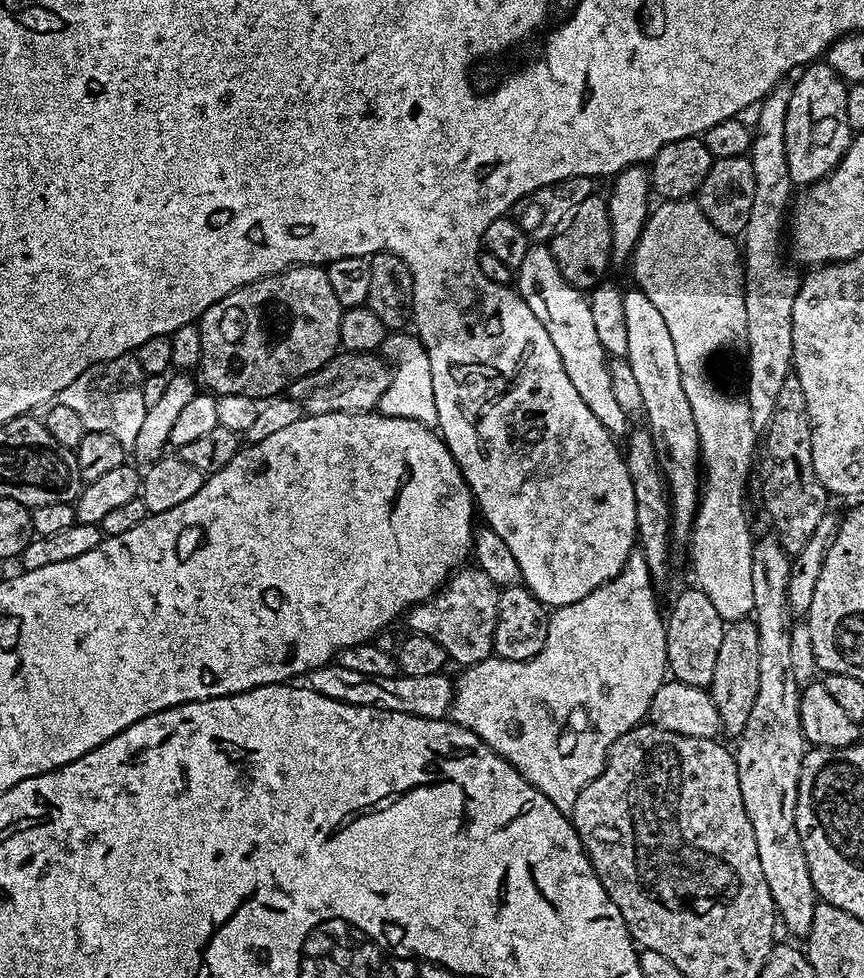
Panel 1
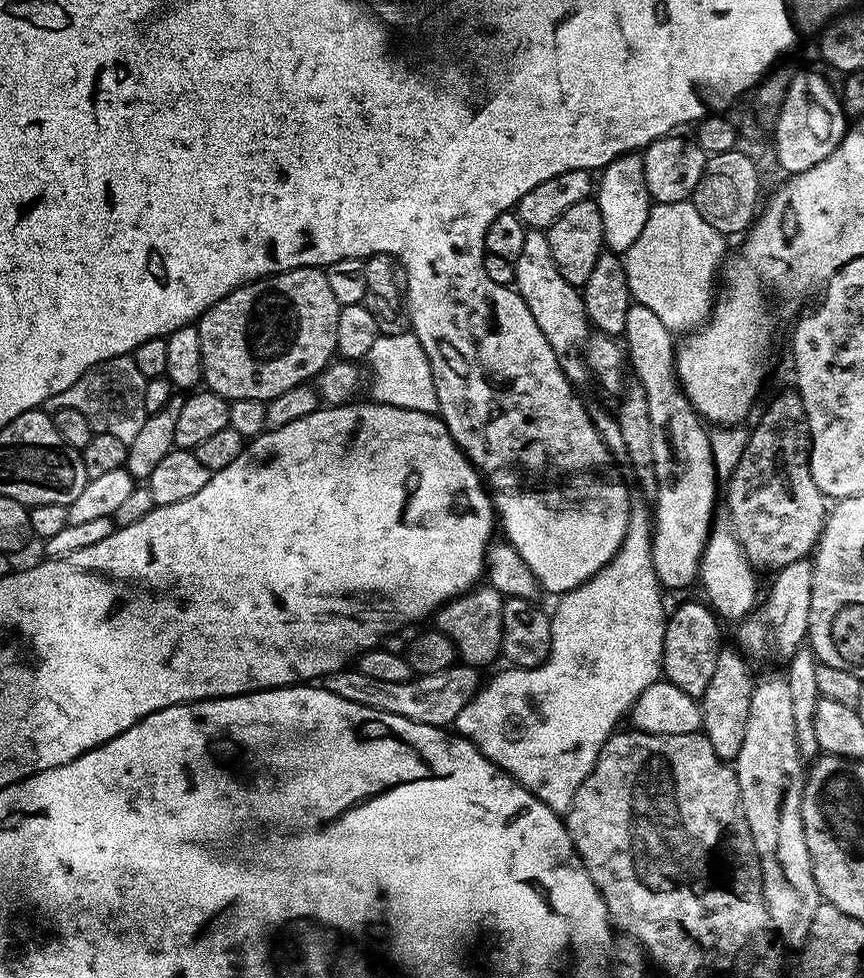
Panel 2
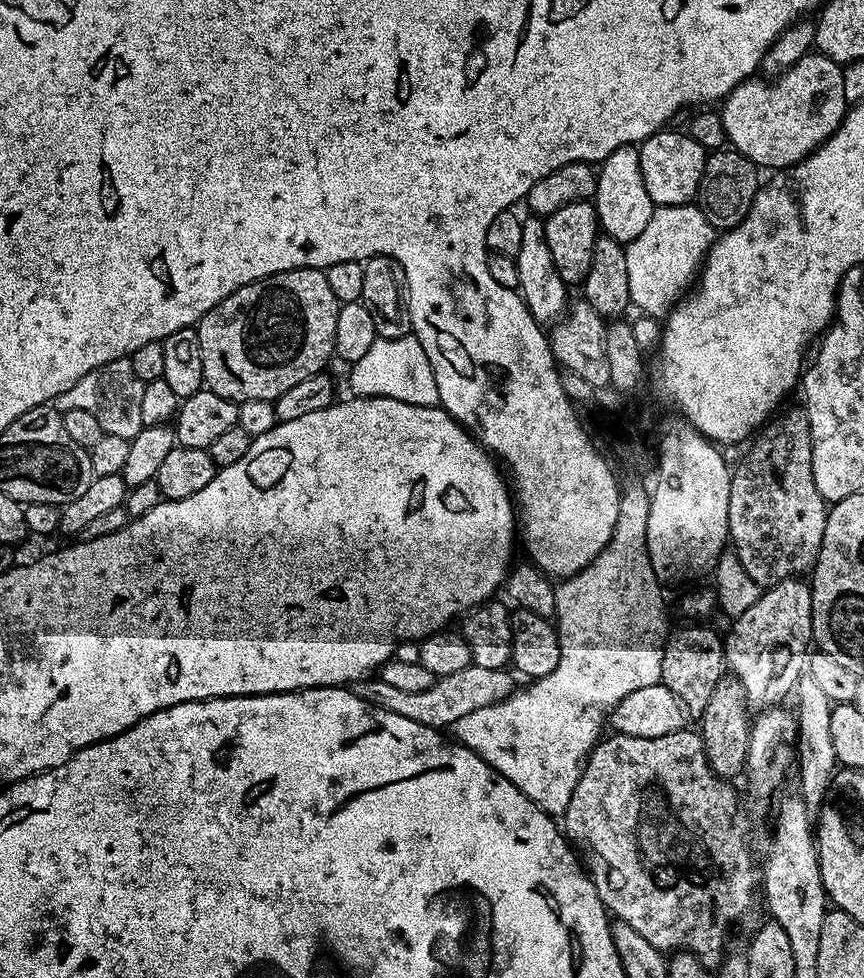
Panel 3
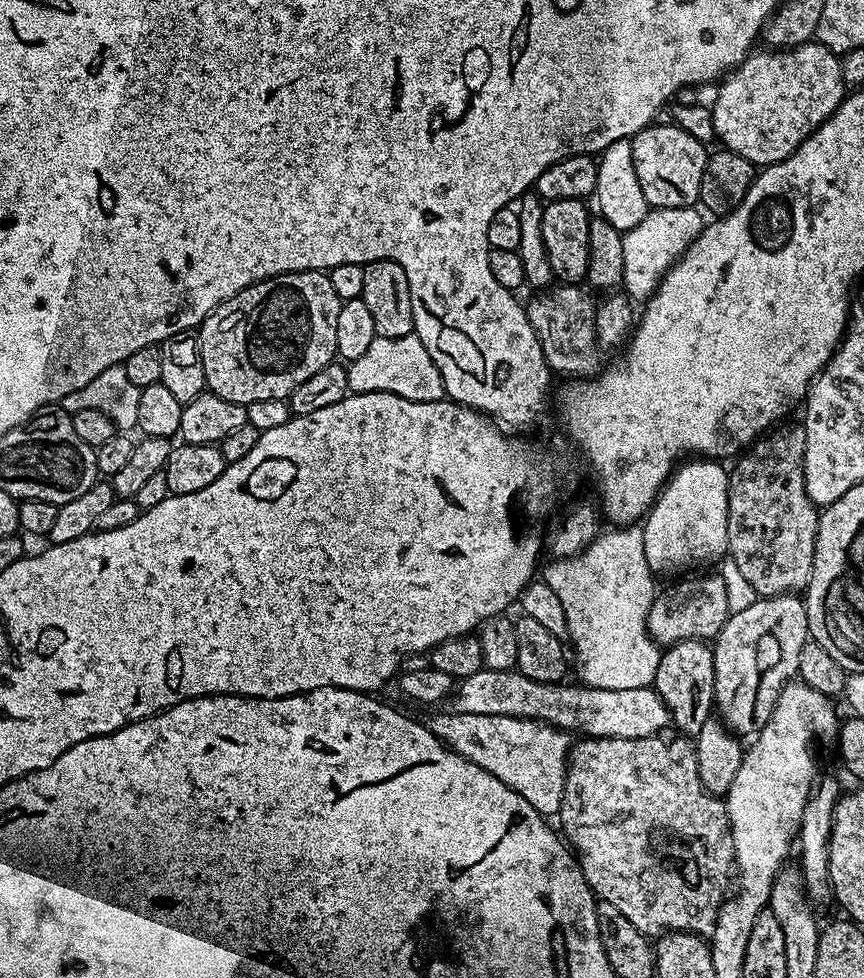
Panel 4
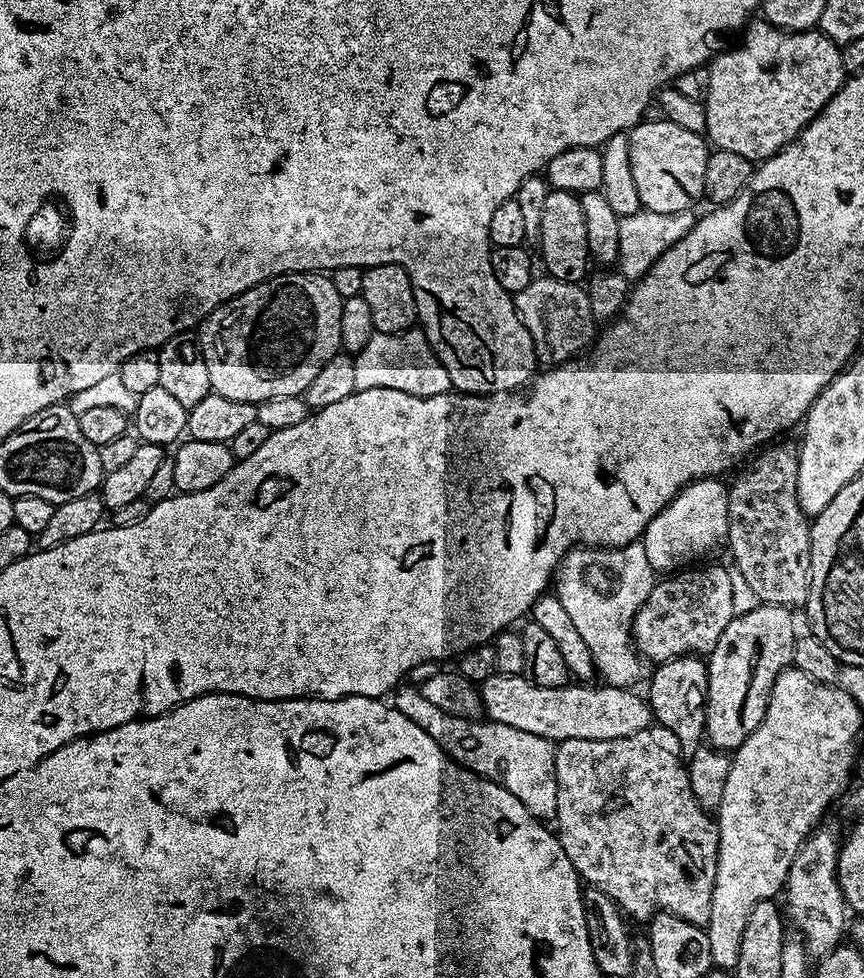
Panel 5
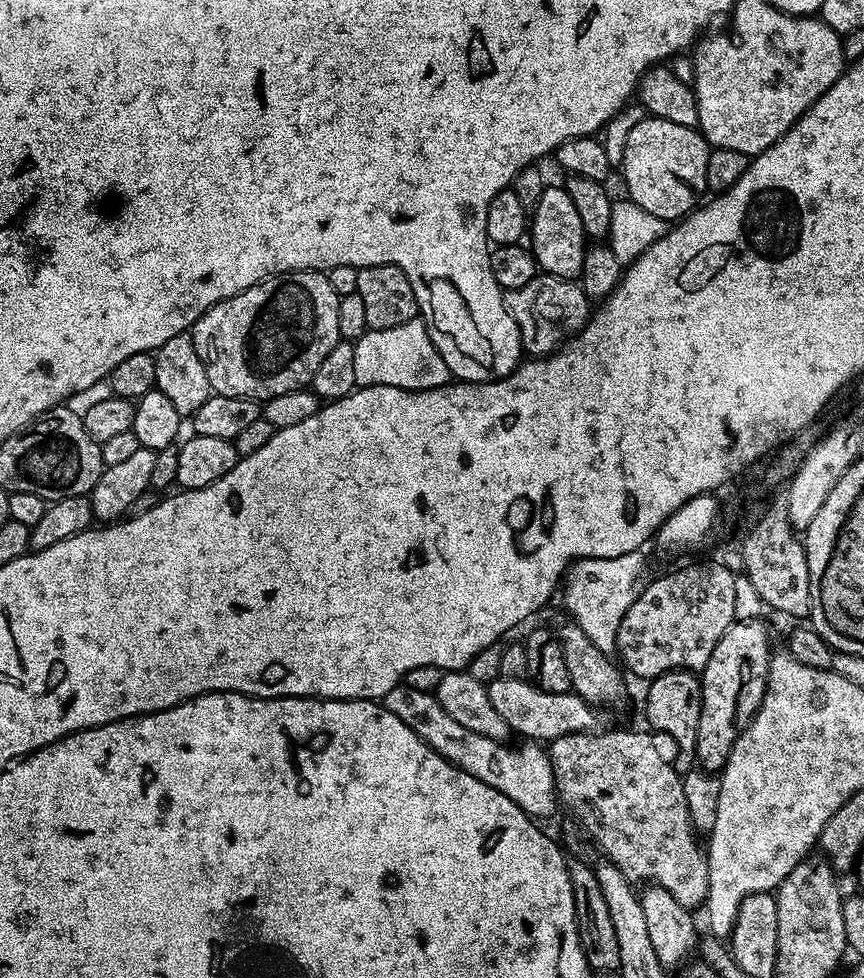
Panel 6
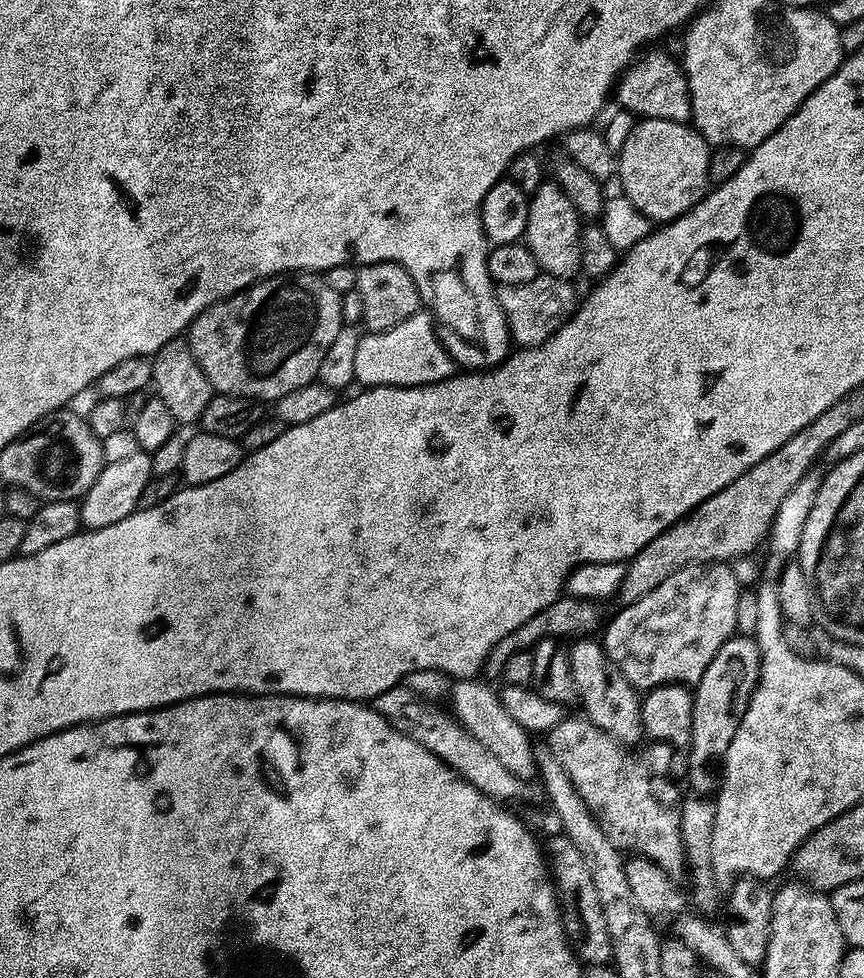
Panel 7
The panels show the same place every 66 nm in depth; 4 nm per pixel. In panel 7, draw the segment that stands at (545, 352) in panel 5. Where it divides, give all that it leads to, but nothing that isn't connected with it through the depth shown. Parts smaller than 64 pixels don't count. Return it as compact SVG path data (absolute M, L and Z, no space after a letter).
M541 274L534 282L522 286L499 286L496 297L508 323L508 334L513 345L533 348L553 336L578 307L578 295L572 289L572 280Z

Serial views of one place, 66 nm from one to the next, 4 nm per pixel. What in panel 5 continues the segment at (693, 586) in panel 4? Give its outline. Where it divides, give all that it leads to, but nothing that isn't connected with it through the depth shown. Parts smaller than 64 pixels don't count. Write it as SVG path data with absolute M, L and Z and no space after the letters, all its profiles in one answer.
M720 564L700 567L692 566L657 579L646 602L636 612L632 642L645 661L658 665L679 656L710 654L718 646L722 630L730 626L736 611L728 568Z

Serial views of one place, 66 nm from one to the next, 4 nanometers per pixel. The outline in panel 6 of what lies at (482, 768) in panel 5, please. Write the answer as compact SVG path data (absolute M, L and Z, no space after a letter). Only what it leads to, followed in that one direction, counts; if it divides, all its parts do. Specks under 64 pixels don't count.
M403 682L396 684L382 697L382 703L390 714L398 714L418 738L422 738L442 758L446 758L466 774L478 778L478 782L486 782L486 786L494 786L510 802L514 802L523 812L533 818L548 816L558 808L556 795L556 779L552 773L552 759L539 743L524 742L521 748L507 748L507 743L486 738L482 734L474 734L474 730L466 730L466 726L454 722L446 710L436 700L431 691L414 690Z

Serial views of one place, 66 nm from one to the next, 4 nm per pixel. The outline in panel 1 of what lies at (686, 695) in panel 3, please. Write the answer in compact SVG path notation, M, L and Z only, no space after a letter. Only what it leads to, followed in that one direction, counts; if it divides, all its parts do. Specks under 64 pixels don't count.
M699 586L691 587L685 592L678 593L672 609L669 612L667 609L666 612L664 629L666 630L666 654L668 655L667 671L671 679L680 680L686 686L707 689L714 678L714 666L718 663L718 649L722 647L726 621L718 614L718 610L714 610L710 598L706 598L706 594Z

